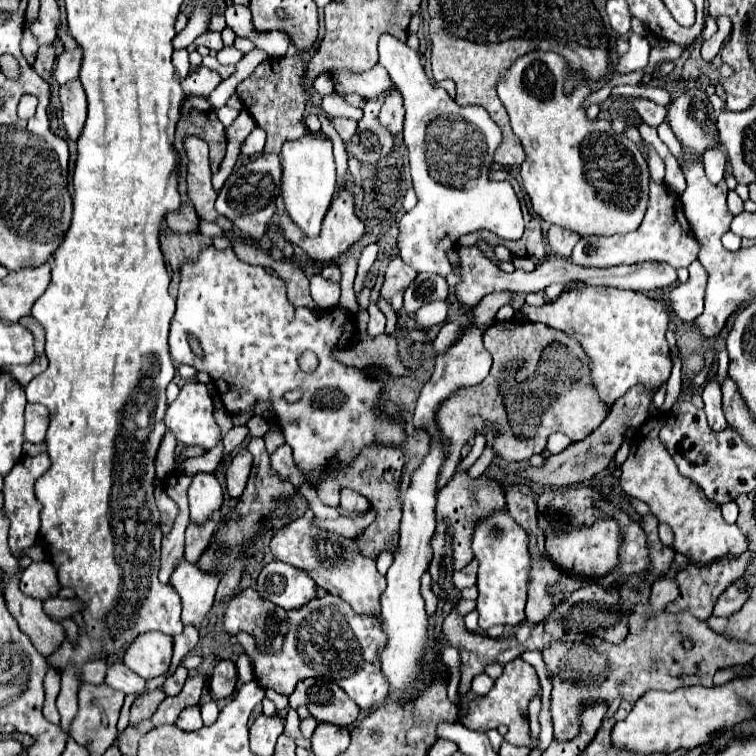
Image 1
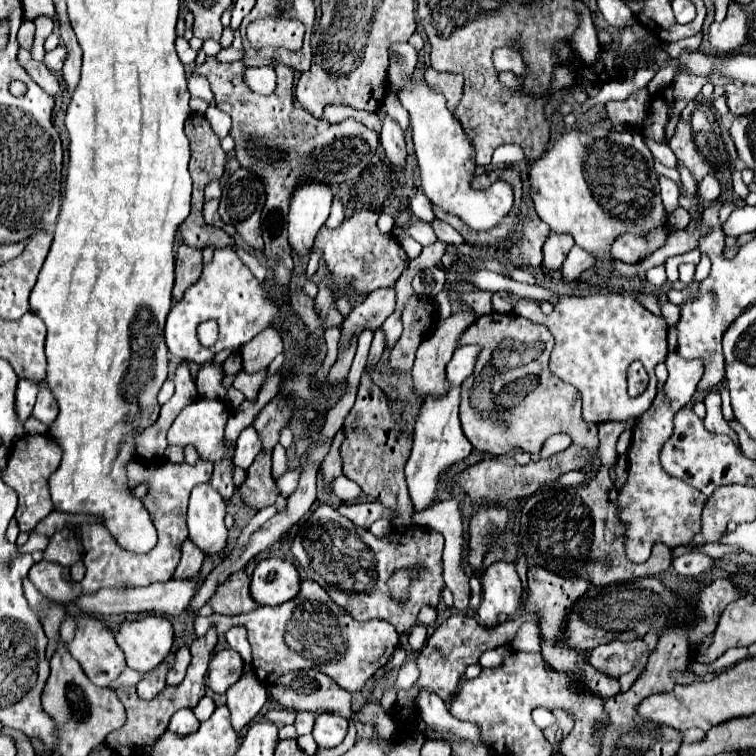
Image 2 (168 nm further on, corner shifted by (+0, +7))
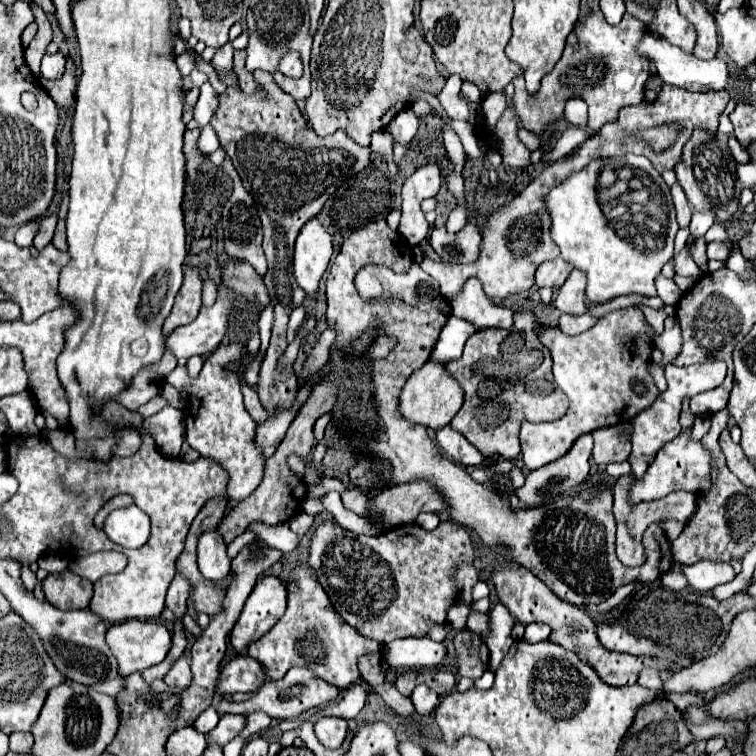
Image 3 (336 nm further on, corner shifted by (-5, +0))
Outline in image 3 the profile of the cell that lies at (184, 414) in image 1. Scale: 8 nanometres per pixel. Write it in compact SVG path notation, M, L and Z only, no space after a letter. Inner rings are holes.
M234 342L220 346L212 356L208 356L197 378L188 376L186 366L177 366L165 379L179 392L188 392L188 408L184 410L185 441L194 450L198 450L200 456L214 460L228 472L226 492L232 502L248 498L262 482L264 472L264 456L260 456L260 450L254 444L256 422L250 418L242 404L241 380L238 375L243 365L242 358L243 344ZM227 365L232 366L232 376L224 376L224 366Z

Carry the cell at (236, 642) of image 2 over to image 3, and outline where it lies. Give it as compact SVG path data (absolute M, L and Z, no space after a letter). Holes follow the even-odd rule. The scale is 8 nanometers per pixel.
M262 576L252 594L248 596L244 610L230 632L230 644L238 654L246 654L248 646L266 634L284 616L288 584L278 576Z

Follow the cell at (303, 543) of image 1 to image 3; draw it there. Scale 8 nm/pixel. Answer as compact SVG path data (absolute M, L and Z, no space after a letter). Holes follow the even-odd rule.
M324 520L312 540L308 566L316 572L338 614L362 636L388 644L398 638L424 638L432 622L446 622L446 610L456 600L456 588L450 580L458 562L472 562L474 550L470 534L454 520L440 522L436 530L424 530L418 524L404 524L368 538L342 528L336 520Z

